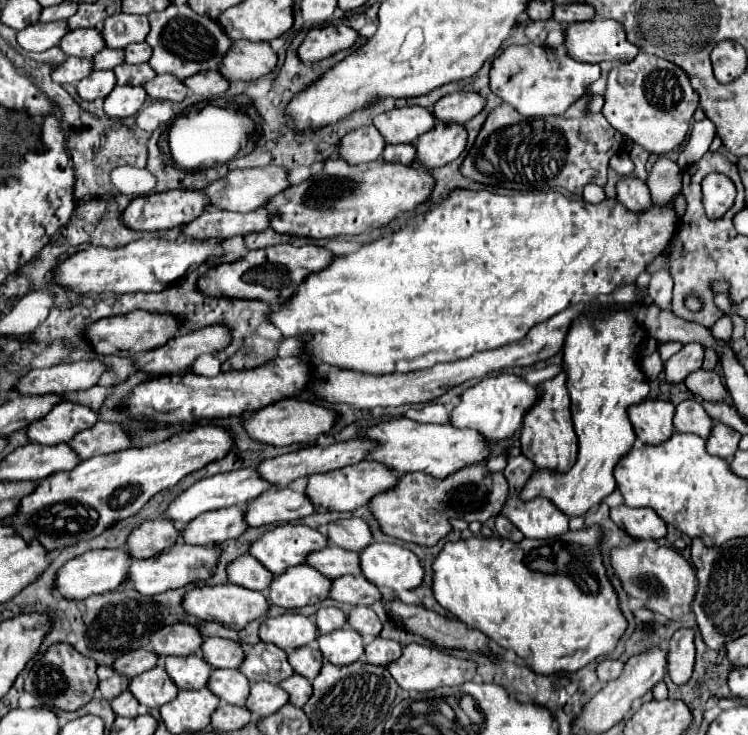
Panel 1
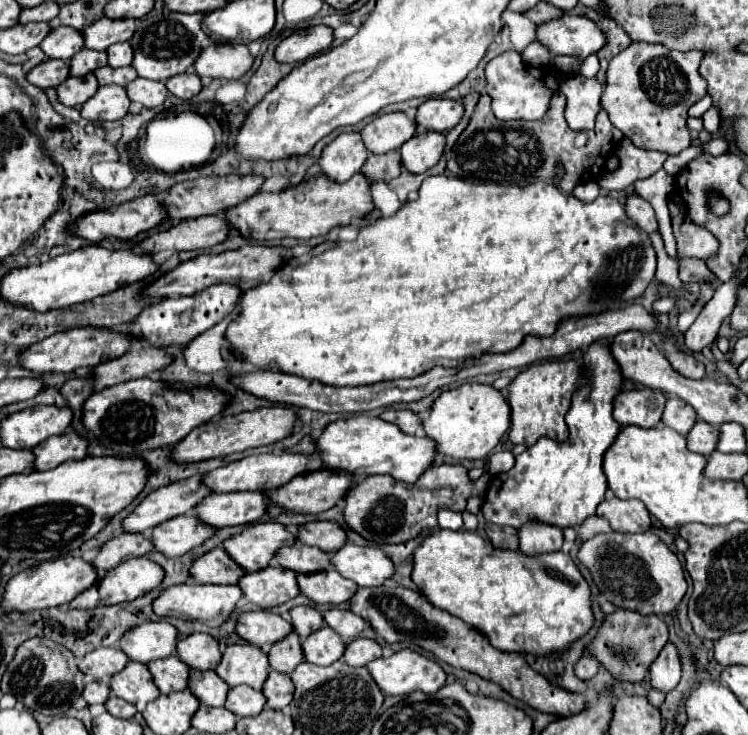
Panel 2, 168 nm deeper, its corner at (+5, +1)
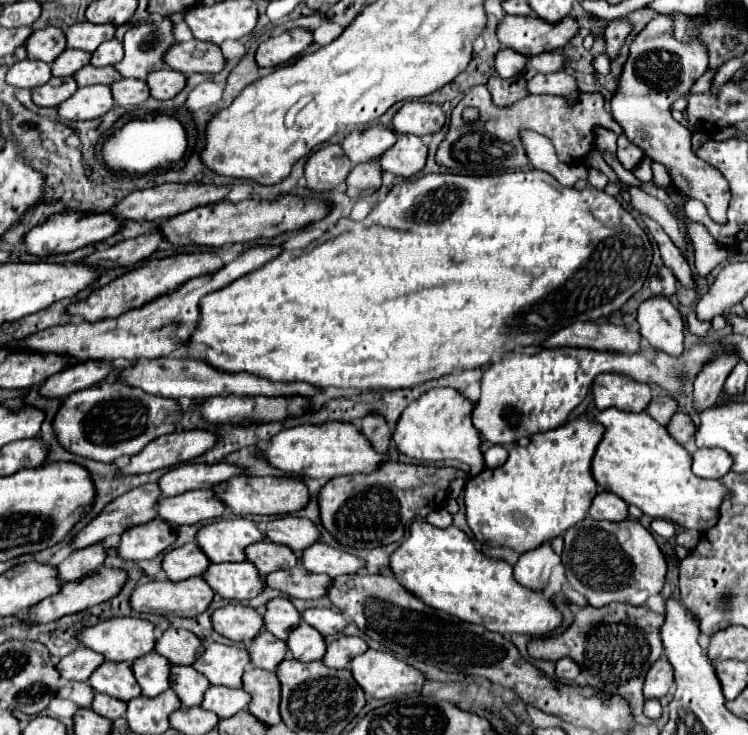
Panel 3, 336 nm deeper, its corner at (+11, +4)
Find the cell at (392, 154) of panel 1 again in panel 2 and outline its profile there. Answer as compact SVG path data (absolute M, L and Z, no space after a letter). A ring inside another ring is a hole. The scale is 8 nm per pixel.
M398 150L388 152L386 156L370 154L362 166L362 174L370 182L390 182L400 176L400 170L402 170L402 164L400 164Z

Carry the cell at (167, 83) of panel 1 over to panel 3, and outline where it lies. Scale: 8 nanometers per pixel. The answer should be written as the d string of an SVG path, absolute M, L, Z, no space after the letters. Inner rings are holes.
M120 79L110 89L112 89L116 105L122 105L122 107L142 105L150 97L148 83L140 79Z

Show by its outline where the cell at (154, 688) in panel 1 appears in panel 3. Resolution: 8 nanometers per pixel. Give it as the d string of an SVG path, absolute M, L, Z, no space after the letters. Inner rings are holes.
M102 663L90 677L90 685L96 693L108 693L110 697L130 701L140 693L140 685L134 679L130 663Z

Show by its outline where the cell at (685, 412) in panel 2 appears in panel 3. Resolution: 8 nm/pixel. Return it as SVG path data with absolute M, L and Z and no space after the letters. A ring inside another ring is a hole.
M658 395L650 401L648 409L652 419L656 419L660 425L668 425L668 419L674 417L674 413L678 411L678 401L672 395Z

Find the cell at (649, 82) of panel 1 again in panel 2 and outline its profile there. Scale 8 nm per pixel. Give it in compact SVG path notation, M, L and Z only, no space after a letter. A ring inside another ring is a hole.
M632 42L608 66L608 84L602 94L602 108L608 112L610 122L622 130L636 148L658 150L668 156L680 154L692 144L690 130L686 128L686 112L694 102L706 96L706 80L698 72L700 60L702 54L668 54L668 48L662 44Z

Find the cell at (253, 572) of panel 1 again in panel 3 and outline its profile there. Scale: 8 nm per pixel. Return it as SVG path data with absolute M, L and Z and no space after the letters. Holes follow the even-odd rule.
M188 543L184 547L172 549L164 555L162 569L166 571L170 581L190 579L190 577L202 577L204 569L208 569L208 557L200 553L200 547L196 543Z

